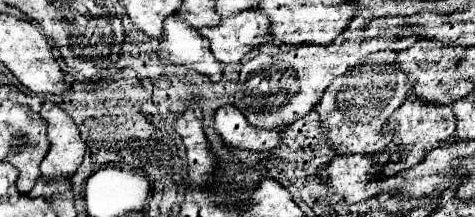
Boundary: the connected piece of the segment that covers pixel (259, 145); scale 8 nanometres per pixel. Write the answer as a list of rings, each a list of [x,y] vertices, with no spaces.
[[[221,106],[215,112],[215,130],[225,144],[243,150],[273,150],[281,146],[281,138],[287,126],[277,126],[271,130],[259,130],[247,122],[235,106]]]

